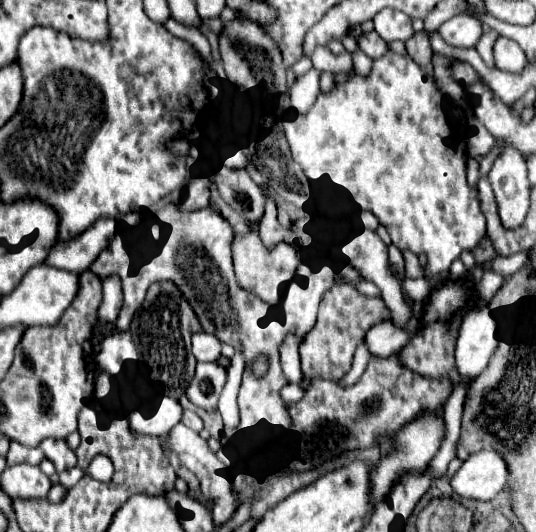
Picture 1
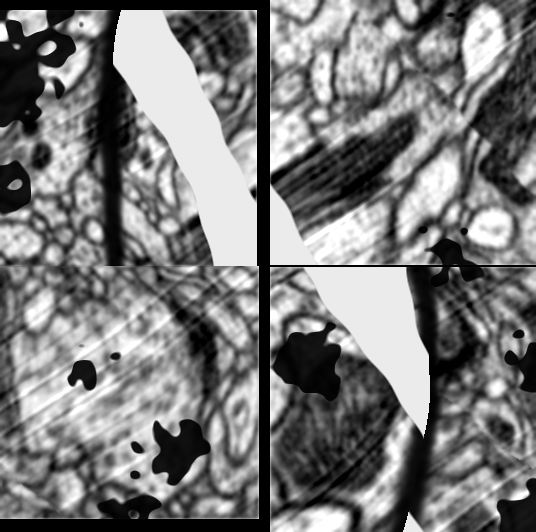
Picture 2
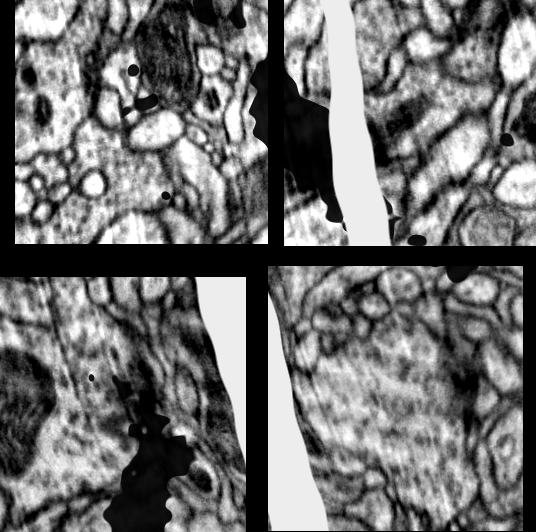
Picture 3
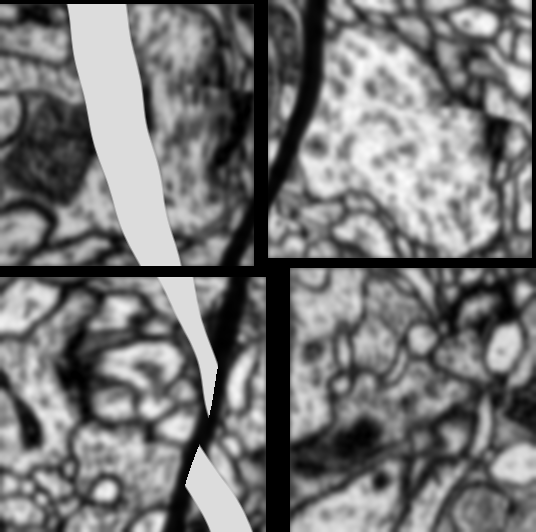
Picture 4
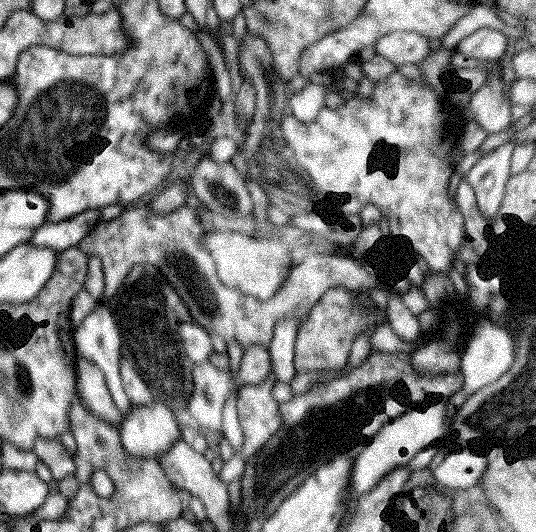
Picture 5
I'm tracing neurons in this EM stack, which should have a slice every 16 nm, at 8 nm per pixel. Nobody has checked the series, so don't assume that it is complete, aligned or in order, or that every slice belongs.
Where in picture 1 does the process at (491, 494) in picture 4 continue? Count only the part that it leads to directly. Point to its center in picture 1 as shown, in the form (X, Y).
(443, 522)

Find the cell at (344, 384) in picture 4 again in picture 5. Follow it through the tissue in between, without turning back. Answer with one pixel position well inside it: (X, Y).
(281, 392)

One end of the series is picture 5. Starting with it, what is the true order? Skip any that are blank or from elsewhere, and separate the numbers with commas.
5, 2, 3, 1, 4

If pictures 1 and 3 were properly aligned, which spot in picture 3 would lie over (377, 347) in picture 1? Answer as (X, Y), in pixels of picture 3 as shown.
(413, 56)

